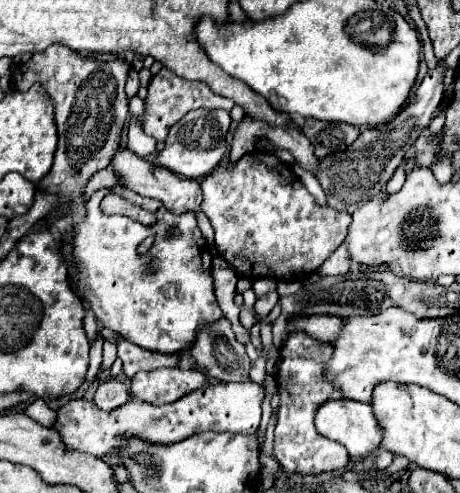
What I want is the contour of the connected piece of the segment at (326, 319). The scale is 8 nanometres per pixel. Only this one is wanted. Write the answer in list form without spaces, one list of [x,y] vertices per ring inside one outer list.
[[[308,316],[308,318],[298,318],[294,322],[288,322],[288,328],[290,332],[304,330],[322,342],[334,342],[340,336],[340,330],[344,328],[344,320],[336,316]]]

